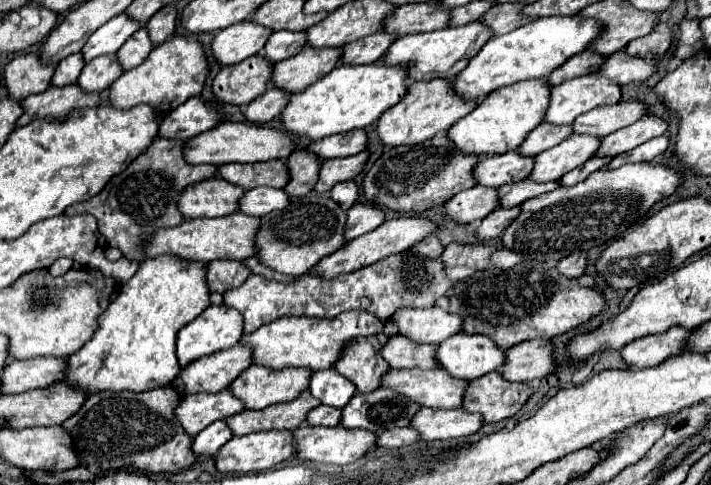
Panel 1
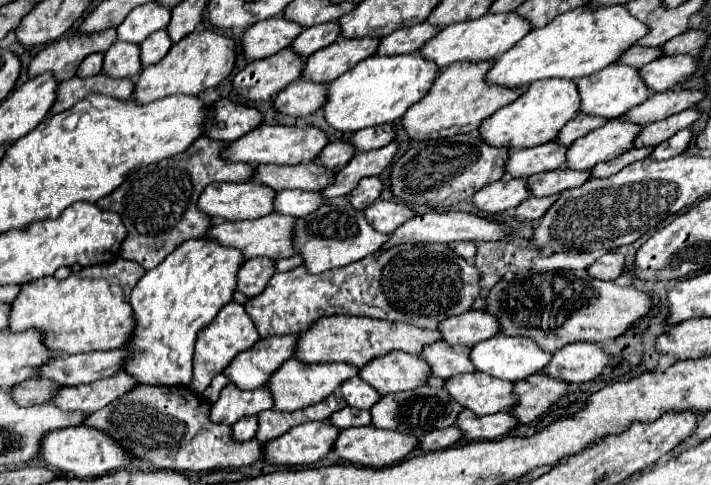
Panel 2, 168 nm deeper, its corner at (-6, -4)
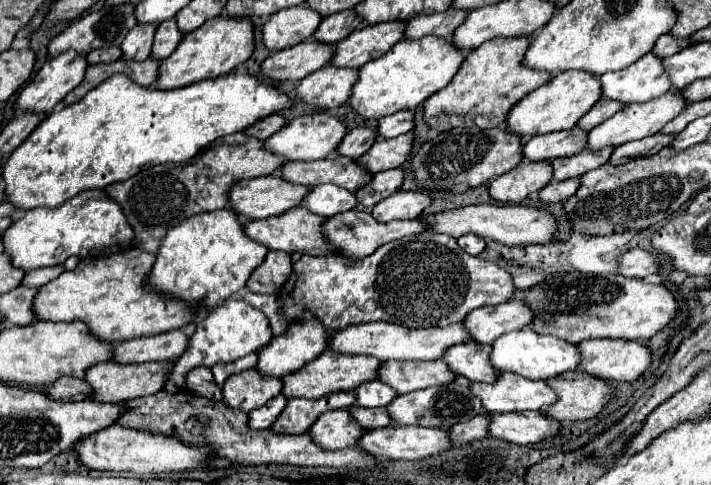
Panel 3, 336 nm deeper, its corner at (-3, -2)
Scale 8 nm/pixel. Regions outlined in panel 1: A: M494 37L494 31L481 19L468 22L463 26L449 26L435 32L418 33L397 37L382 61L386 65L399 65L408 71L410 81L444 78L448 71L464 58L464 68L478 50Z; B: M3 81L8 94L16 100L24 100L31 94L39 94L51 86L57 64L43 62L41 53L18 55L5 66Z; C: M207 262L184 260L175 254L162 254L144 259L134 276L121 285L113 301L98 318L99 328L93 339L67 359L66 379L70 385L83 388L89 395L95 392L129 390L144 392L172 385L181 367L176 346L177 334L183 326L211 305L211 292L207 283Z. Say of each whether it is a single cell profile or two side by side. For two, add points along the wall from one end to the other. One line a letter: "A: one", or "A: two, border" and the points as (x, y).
A: one
B: one
C: one

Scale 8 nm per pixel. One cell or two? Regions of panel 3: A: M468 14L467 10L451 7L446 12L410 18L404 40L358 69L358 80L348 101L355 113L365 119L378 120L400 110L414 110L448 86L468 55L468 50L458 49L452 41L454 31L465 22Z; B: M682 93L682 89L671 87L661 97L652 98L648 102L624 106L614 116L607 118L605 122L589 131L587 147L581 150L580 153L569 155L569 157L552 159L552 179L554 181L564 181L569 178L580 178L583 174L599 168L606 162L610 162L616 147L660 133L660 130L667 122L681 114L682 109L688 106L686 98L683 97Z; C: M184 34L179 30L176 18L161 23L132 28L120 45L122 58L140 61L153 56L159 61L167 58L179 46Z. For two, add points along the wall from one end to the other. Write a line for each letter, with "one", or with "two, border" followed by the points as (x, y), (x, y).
A: two, border (404, 39), (417, 38), (428, 34), (451, 39)
B: two, border (587, 147), (592, 149), (601, 149), (608, 145), (615, 147)
C: two, border (159, 23), (153, 34), (152, 54)

